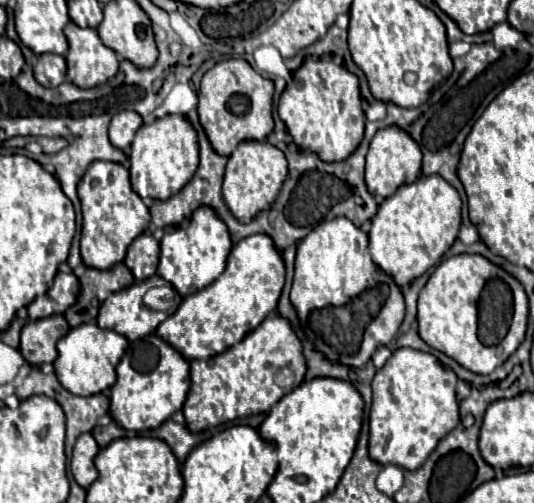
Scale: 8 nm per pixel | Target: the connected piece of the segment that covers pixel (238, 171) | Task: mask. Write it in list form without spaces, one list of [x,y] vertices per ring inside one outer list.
[[[257,140],[241,142],[229,156],[229,162],[225,168],[223,200],[229,206],[231,214],[241,224],[247,224],[259,212],[269,210],[275,204],[285,176],[287,176],[287,158],[279,148],[275,148],[269,142],[257,142]]]

